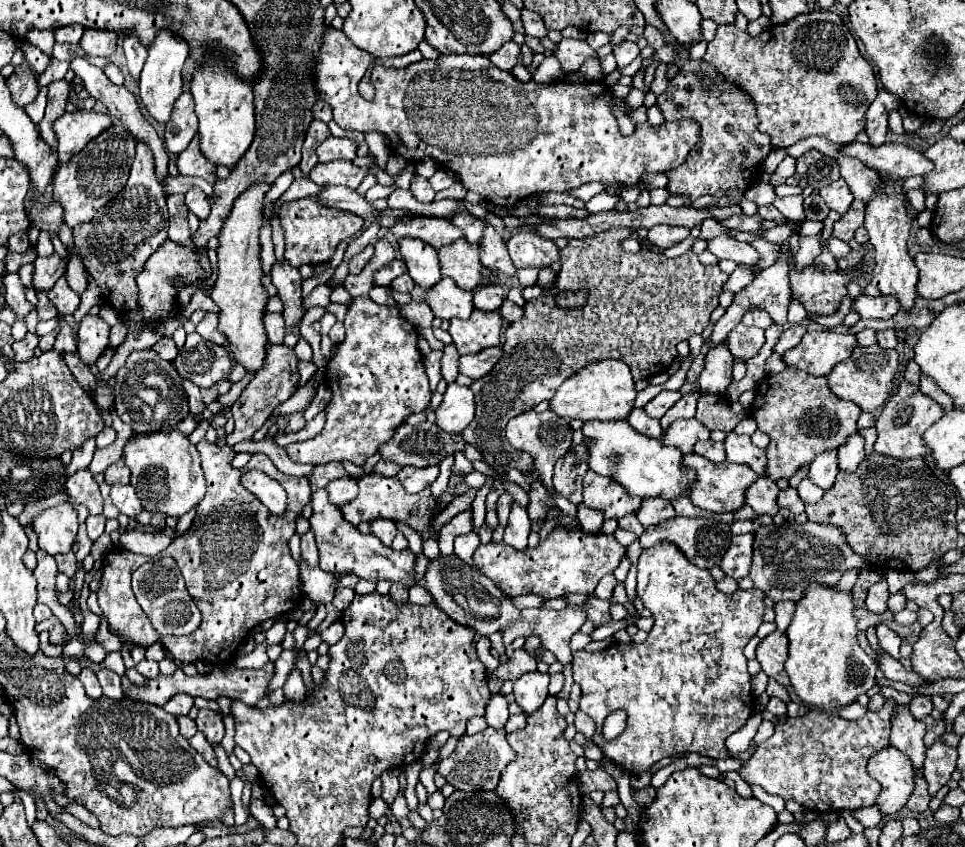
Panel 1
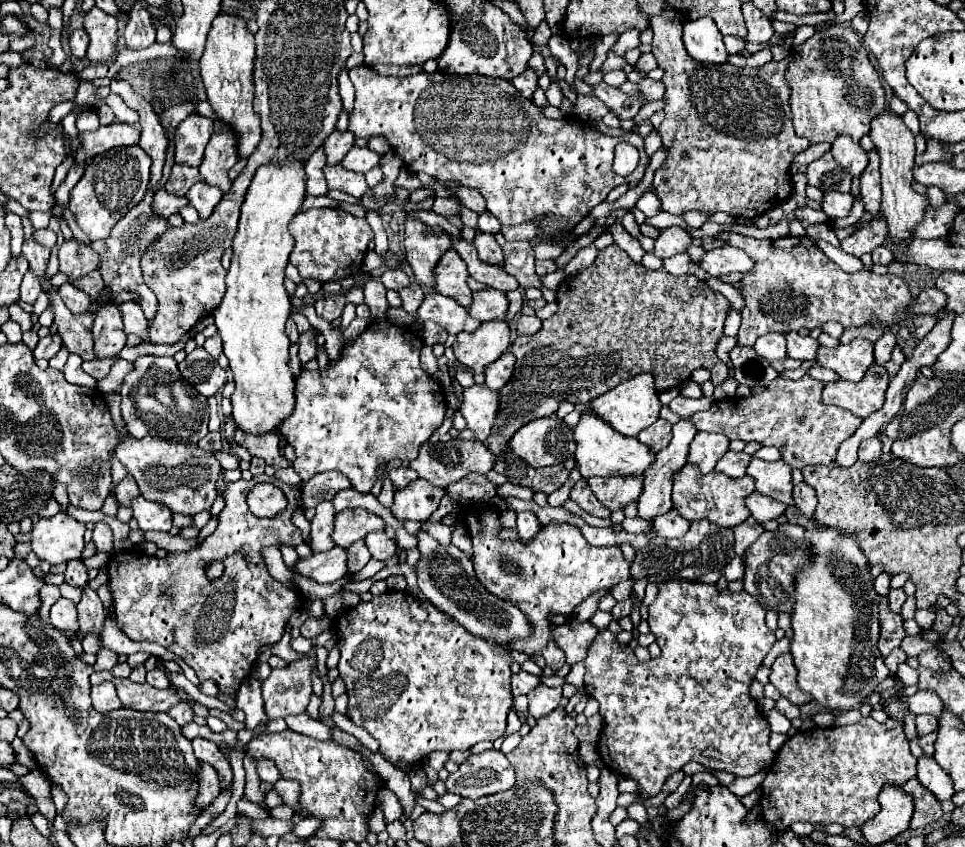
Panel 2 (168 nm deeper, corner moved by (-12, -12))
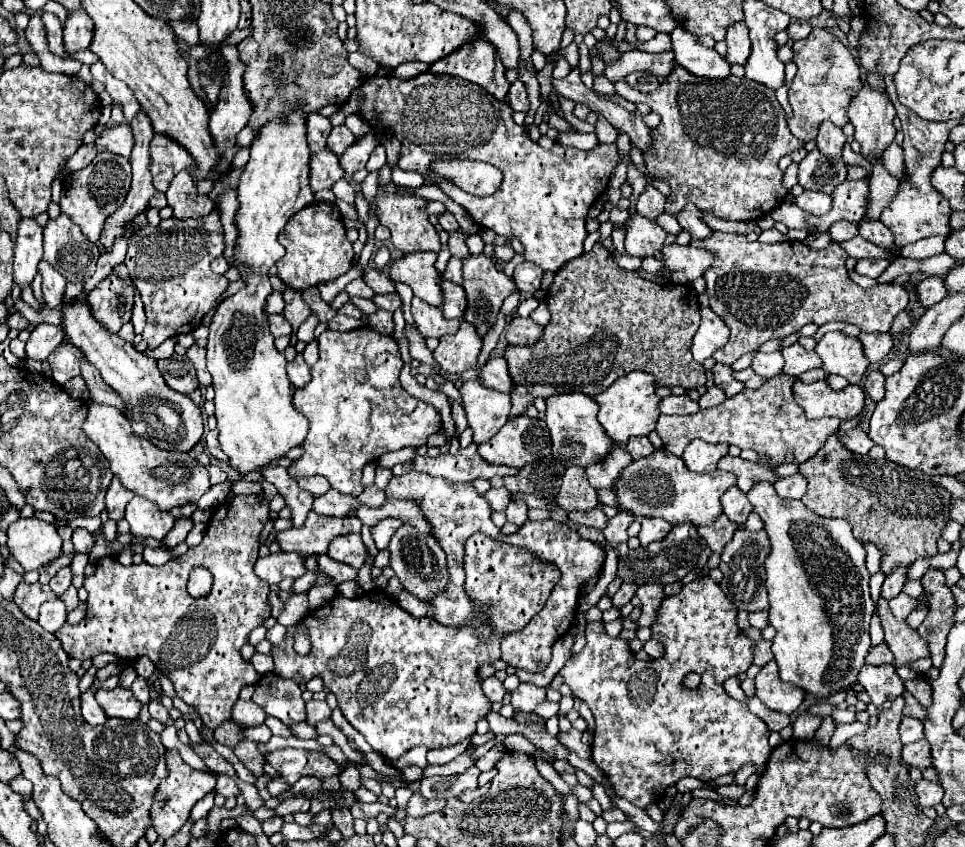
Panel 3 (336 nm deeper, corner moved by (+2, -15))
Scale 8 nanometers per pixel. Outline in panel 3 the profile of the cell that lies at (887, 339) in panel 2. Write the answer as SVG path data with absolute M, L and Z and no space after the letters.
M861 332L859 340L863 342L865 356L869 358L869 362L881 362L893 346L893 338L889 332L887 334L885 332Z

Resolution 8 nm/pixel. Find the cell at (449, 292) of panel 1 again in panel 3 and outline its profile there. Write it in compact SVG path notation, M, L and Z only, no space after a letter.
M417 302L411 308L413 320L419 328L419 332L425 338L441 338L443 334L455 334L459 328L459 320L445 320L441 314L441 308L429 306L425 302Z

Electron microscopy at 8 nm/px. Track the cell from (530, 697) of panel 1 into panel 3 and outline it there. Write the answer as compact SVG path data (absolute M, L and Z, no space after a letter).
M521 682L515 692L511 692L511 704L515 710L521 712L533 712L537 704L545 700L545 688L539 688L535 684Z

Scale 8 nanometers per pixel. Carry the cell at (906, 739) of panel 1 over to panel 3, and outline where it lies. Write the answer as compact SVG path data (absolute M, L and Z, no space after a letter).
M921 780L917 782L917 796L919 796L919 806L937 806L943 798L943 788L939 782L929 782L929 780Z

